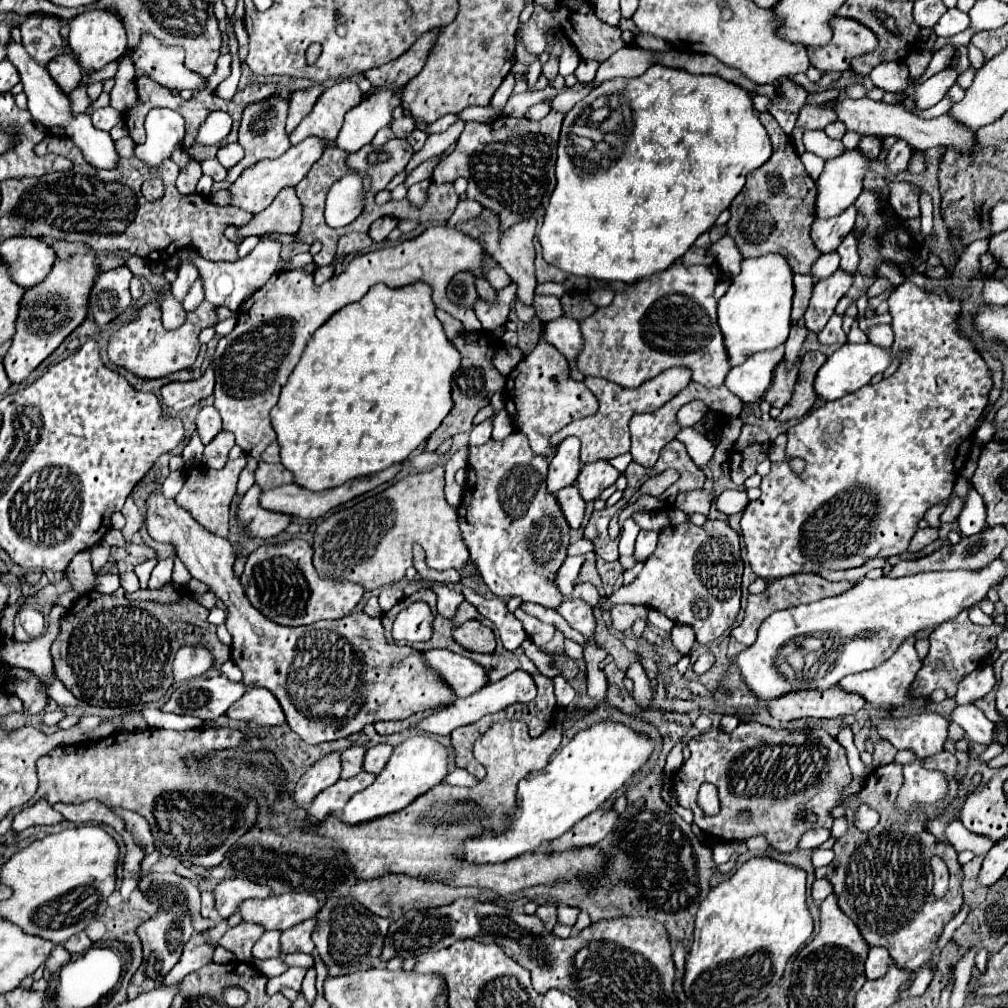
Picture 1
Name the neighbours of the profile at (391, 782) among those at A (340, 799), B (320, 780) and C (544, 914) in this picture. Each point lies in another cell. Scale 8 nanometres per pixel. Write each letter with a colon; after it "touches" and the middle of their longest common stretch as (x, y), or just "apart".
A: touches (357, 792)
B: apart
C: apart

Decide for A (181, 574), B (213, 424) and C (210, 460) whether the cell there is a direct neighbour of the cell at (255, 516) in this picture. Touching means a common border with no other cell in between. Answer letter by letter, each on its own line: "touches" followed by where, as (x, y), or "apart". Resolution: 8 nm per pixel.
A: apart
B: apart
C: apart

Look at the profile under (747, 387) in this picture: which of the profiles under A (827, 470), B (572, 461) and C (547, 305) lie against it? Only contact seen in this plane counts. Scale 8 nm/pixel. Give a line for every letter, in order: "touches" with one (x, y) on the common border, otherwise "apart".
A: apart
B: apart
C: apart

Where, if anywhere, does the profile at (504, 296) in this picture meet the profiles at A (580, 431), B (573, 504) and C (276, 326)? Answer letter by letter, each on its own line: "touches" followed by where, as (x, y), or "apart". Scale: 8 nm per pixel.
A: apart
B: apart
C: touches (477, 318)

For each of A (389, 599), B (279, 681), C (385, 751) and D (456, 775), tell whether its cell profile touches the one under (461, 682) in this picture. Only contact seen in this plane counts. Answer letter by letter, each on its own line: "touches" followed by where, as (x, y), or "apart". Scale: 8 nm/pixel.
A: apart
B: touches (438, 674)
C: apart
D: apart

